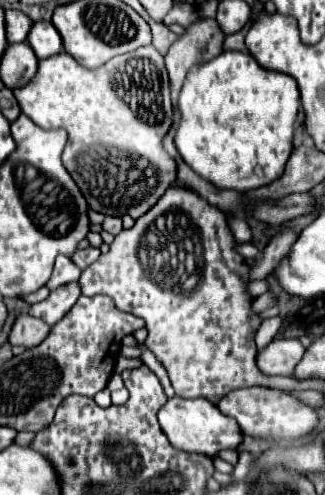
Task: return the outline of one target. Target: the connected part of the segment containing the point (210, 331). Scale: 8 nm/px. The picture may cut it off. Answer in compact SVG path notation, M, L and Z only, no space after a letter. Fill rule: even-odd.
M172 187L148 213L144 213L144 217L136 219L132 229L122 229L114 237L108 253L102 253L88 269L82 271L82 295L108 295L120 311L146 321L148 337L144 345L168 371L178 397L204 397L218 405L220 397L242 387L266 385L292 389L296 381L288 377L266 377L256 367L258 349L254 335L262 317L252 311L252 297L248 295L248 265L236 247L238 241L234 239L226 215L220 209L212 207L190 189Z

